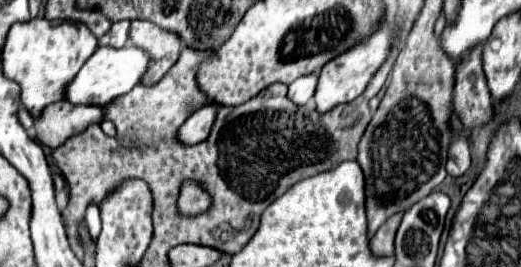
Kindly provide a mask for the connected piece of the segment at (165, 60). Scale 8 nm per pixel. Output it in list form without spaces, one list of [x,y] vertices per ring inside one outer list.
[[[132,21],[128,39],[132,45],[140,47],[142,51],[148,51],[148,57],[152,59],[152,63],[148,63],[144,79],[140,79],[142,85],[152,85],[160,81],[184,49],[184,43],[178,35],[160,29],[150,21]]]

